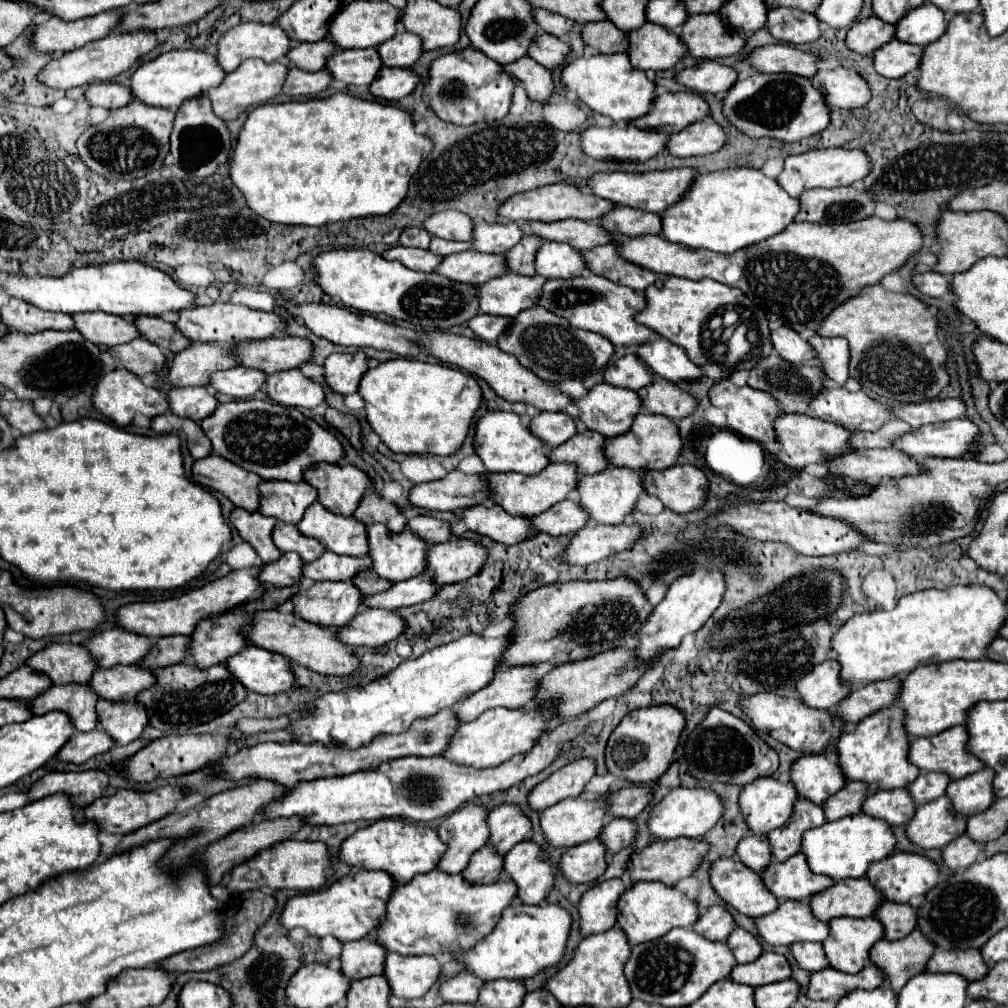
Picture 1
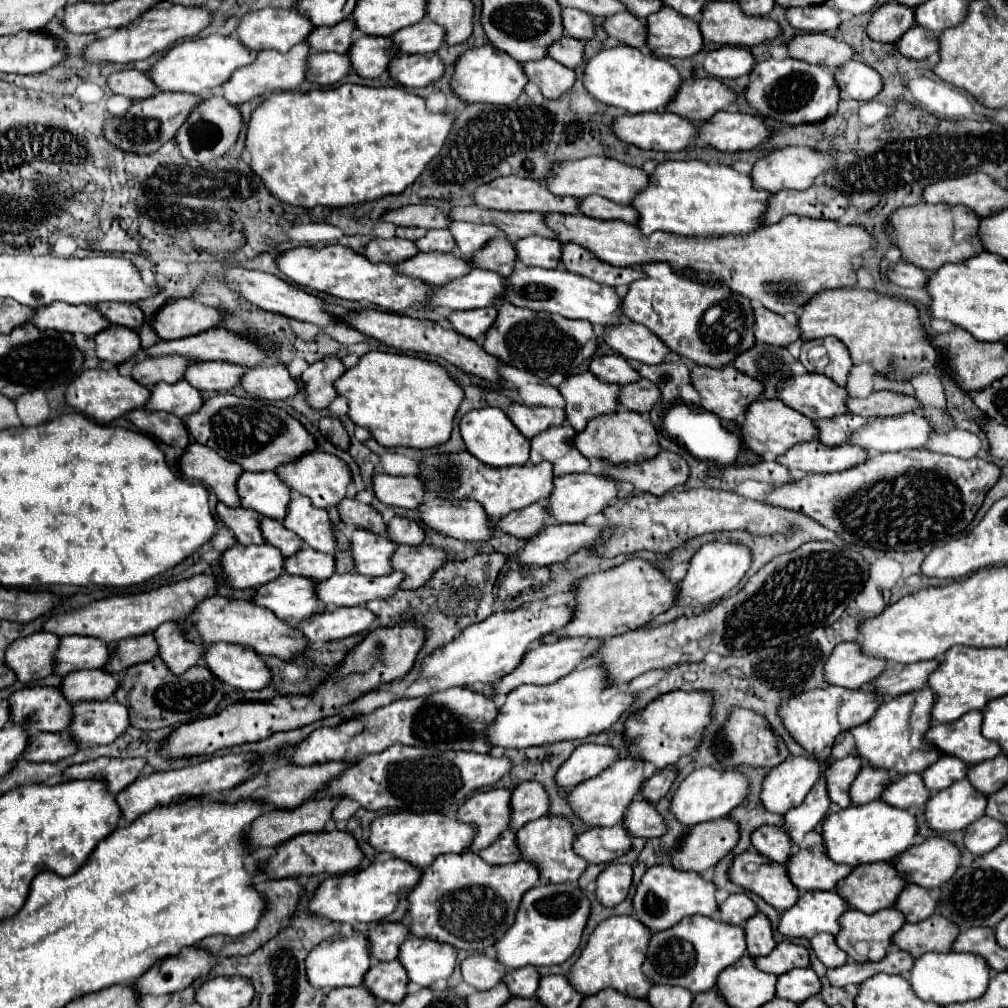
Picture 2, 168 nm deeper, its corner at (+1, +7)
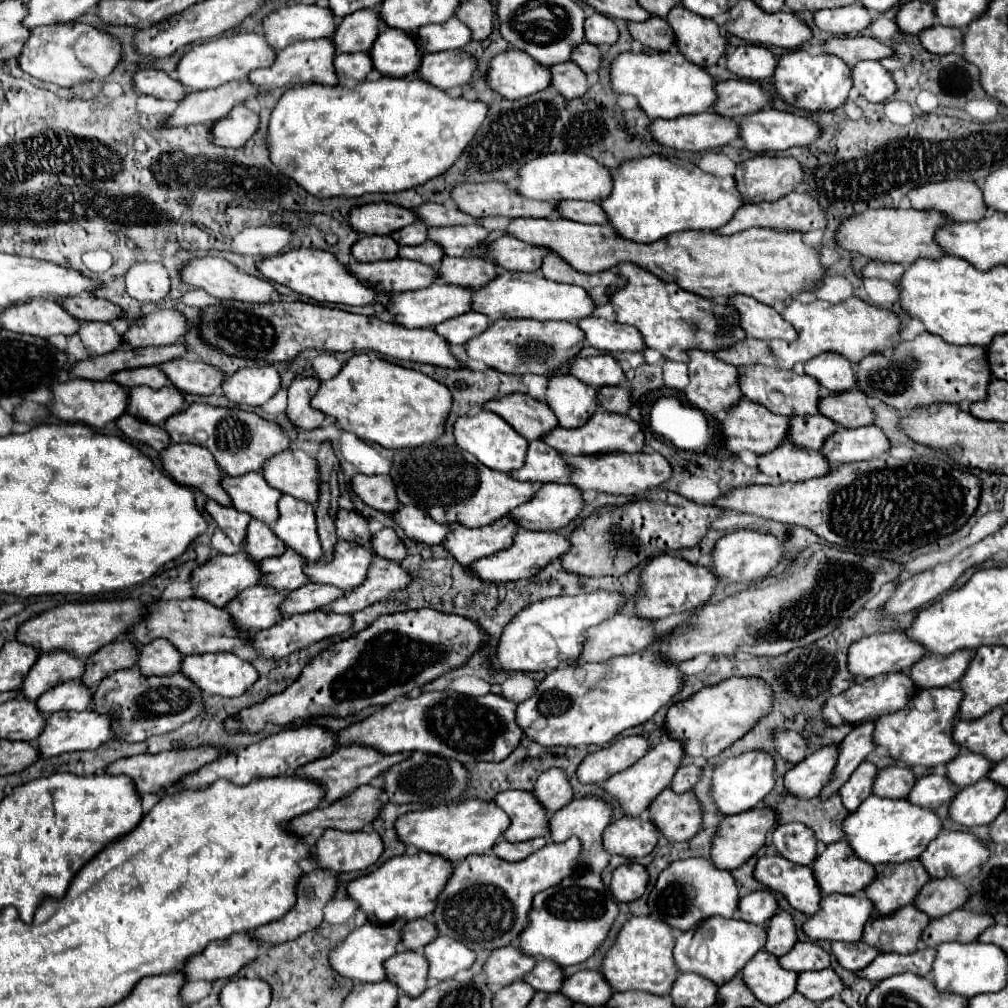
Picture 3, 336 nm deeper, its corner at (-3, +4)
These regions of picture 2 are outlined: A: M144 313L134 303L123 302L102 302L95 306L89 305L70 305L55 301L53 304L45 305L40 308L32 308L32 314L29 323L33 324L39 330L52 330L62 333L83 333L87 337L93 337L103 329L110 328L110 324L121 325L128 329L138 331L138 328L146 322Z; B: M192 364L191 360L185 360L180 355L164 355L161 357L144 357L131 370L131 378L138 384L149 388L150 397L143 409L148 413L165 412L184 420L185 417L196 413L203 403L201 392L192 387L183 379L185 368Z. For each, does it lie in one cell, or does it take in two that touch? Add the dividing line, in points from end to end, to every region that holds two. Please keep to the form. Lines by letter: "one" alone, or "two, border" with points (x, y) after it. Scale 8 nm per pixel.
A: two, border (93, 306), (102, 314), (110, 323)
B: two, border (182, 379), (171, 383), (160, 381), (149, 388)

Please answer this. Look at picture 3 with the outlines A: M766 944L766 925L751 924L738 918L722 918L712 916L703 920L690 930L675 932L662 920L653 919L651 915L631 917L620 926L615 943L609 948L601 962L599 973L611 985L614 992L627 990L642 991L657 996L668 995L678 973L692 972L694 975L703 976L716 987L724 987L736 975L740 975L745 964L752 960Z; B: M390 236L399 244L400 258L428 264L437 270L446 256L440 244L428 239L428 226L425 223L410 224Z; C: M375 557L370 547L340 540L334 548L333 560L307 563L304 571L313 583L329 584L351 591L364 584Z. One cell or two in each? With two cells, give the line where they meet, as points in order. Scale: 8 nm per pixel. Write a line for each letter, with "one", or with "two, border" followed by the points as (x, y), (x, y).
A: two, border (676, 934), (671, 955), (673, 965), (678, 972)
B: two, border (427, 239), (417, 245), (402, 245), (400, 247)
C: one

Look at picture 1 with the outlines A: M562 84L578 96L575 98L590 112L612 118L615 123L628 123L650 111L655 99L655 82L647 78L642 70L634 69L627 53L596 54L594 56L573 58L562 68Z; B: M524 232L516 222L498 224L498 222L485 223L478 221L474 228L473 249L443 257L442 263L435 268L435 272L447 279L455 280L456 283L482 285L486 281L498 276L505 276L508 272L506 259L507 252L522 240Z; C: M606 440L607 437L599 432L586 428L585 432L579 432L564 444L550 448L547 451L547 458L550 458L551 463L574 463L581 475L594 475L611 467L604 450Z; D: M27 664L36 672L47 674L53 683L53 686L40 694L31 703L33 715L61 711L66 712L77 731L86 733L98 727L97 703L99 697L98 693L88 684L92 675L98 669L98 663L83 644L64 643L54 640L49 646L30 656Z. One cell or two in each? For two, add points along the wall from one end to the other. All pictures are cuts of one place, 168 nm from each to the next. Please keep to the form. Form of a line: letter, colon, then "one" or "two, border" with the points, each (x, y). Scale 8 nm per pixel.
A: one
B: two, border (472, 249), (488, 252), (504, 255)
C: one
D: two, border (87, 683), (72, 682), (53, 685)

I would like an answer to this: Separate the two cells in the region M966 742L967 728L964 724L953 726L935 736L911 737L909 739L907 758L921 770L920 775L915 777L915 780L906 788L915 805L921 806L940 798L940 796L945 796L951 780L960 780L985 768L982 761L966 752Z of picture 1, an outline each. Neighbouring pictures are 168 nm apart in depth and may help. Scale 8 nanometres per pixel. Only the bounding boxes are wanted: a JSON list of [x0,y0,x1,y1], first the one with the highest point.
[[907,725,984,780],[906,771,951,806]]

